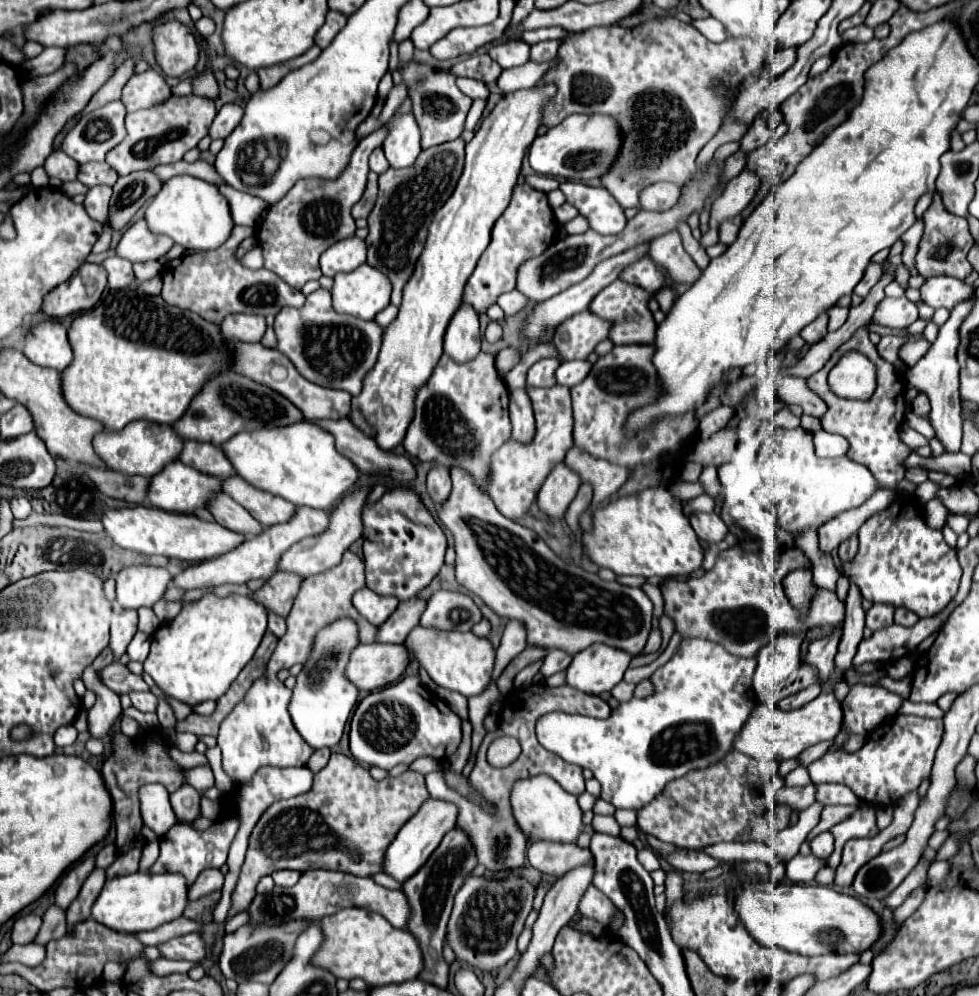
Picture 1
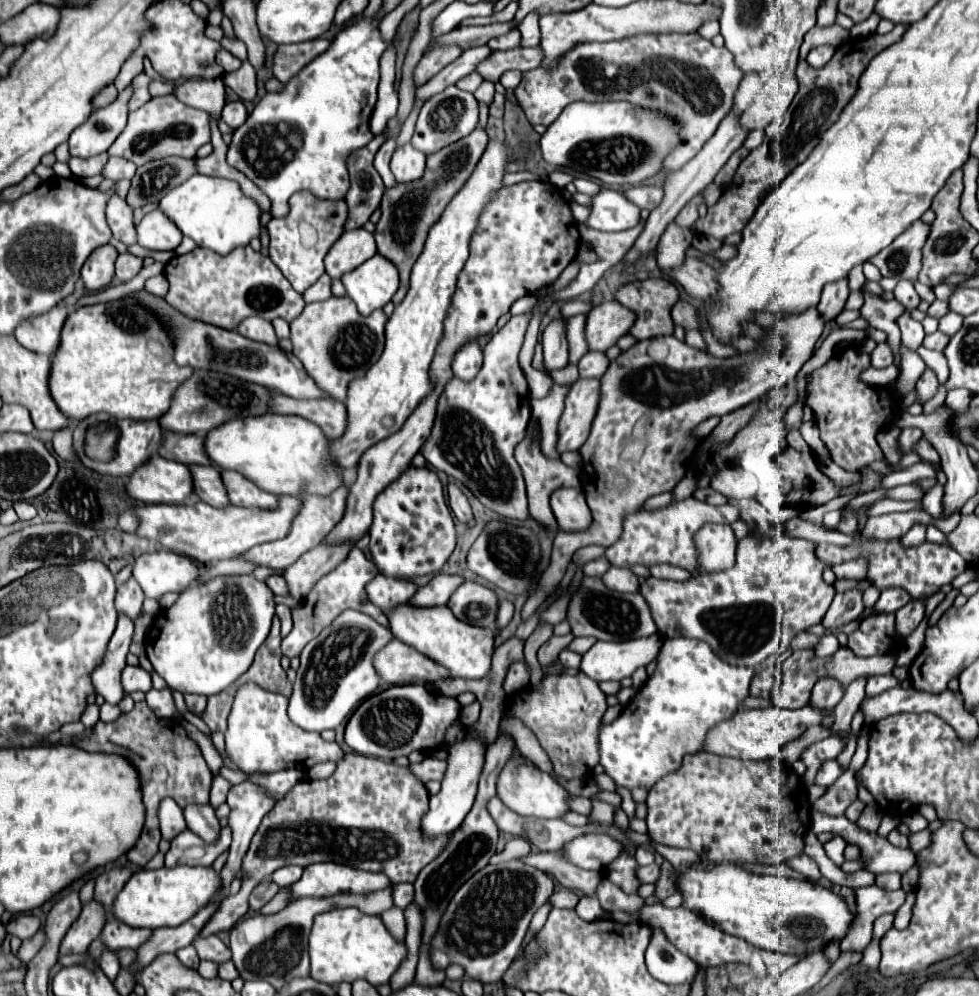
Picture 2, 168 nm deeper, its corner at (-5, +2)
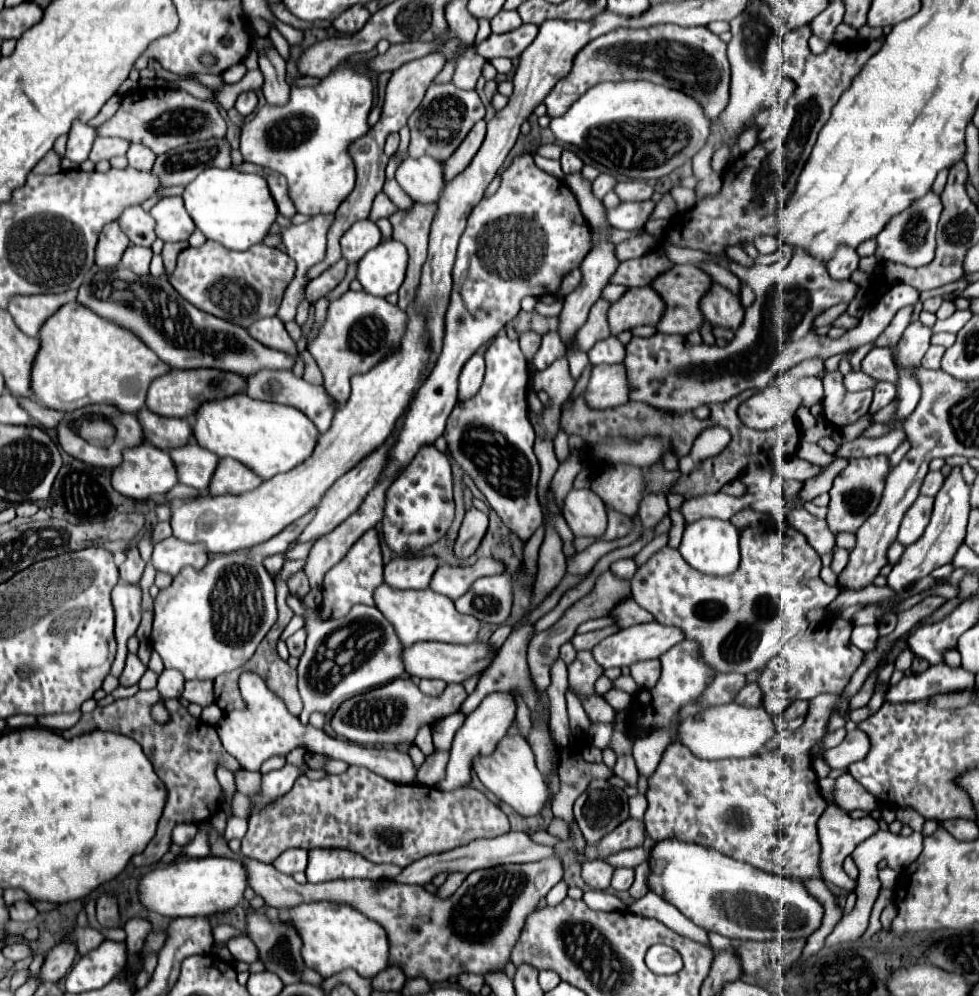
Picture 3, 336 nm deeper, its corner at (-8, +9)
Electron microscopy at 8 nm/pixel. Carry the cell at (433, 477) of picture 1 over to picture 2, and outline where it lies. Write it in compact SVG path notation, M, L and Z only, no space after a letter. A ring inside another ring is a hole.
M448 485L448 495L450 495L450 509L458 517L458 521L460 523L472 521L472 509L470 509L466 495L456 485Z

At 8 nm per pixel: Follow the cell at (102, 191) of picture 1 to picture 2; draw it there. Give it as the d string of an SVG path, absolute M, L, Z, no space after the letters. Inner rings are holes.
M114 195L108 201L106 219L108 219L108 225L114 233L114 239L122 241L124 245L136 243L136 225L134 225L132 209L130 209L130 205L126 205L126 201L122 197Z

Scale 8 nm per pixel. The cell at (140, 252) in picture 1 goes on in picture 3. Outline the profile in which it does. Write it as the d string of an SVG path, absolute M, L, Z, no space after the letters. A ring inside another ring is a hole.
M181 196L161 198L149 214L155 218L155 234L163 242L185 242L195 230L193 220L183 208Z

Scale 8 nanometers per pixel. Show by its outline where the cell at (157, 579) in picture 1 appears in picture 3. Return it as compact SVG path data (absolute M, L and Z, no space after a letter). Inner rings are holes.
M165 538L155 544L151 554L151 564L157 572L165 572L169 576L177 576L185 566L193 566L195 570L203 570L209 556L201 546L179 542L177 538Z

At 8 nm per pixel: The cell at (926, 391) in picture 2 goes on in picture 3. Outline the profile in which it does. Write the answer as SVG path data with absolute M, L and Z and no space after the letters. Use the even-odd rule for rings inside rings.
M931 346L931 348L925 352L921 366L927 368L927 370L937 370L937 368L941 368L943 352L945 352L945 348L941 348L941 346Z

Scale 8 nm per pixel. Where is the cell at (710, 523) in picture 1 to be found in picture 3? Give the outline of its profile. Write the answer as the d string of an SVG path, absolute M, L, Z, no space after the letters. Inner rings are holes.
M701 518L685 528L679 552L685 558L685 562L699 572L705 572L711 576L731 574L739 566L739 530L725 520Z

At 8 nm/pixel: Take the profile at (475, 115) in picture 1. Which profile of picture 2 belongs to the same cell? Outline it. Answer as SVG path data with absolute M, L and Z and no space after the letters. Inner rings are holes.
M484 81L484 83L476 89L474 97L476 97L478 101L484 101L486 105L490 105L490 103L492 103L492 97L494 97L494 83L492 83L492 81Z

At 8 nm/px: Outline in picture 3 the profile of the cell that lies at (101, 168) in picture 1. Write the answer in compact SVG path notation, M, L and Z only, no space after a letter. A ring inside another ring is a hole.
M131 144L125 156L129 160L129 166L133 166L135 170L145 170L145 172L153 168L153 158L157 158L149 148L137 146L137 144Z

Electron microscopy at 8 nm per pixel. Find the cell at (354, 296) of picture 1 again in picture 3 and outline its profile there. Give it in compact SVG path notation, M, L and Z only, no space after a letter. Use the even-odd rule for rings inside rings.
M383 240L357 264L357 280L373 296L387 296L399 290L407 268L407 250L395 240Z

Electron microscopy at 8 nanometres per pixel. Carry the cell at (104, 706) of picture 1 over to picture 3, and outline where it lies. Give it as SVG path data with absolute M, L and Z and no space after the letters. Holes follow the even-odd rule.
M121 586L113 588L113 608L115 608L115 638L117 638L117 656L111 666L111 676L119 678L127 658L127 640L135 636L141 622L141 590L139 586Z

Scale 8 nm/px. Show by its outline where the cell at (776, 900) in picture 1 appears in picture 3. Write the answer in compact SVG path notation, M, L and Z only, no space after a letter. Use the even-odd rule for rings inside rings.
M657 842L649 856L649 874L647 874L649 890L657 892L661 898L677 906L677 910L693 920L697 926L707 932L717 932L727 938L739 940L799 940L809 938L823 922L825 906L807 892L807 888L799 880L781 878L763 870L753 868L751 864L737 862L733 858L723 856L717 850L709 850L689 842Z

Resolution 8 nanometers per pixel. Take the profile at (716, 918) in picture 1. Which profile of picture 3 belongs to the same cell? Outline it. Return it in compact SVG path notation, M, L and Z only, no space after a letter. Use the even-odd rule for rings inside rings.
M827 806L827 810L821 814L821 818L817 822L817 828L819 828L819 842L821 842L819 868L821 868L821 874L823 874L823 880L831 882L831 884L835 884L839 888L845 888L847 892L855 892L857 882L843 872L842 864L845 858L857 848L857 844L861 844L865 838L869 838L871 834L877 832L877 828L879 828L877 820L873 816L851 818L845 810L841 810L837 806Z

